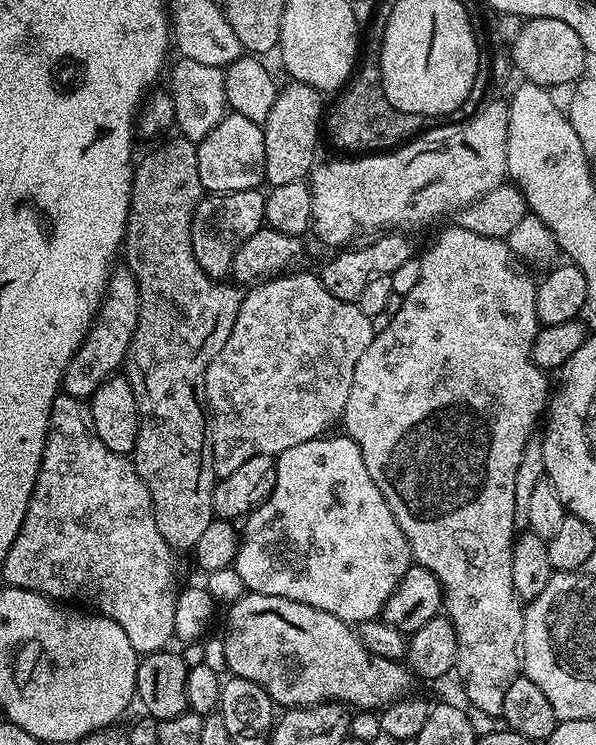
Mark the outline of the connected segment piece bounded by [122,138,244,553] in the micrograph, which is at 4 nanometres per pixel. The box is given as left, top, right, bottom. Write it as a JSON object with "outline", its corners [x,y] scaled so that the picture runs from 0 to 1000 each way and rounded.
{"outline":[[[307,185],[294,187],[265,195],[237,215],[233,211],[227,221],[205,344],[215,348],[211,358],[235,387],[232,438],[211,479],[211,503],[225,523],[225,540],[232,540],[235,557],[232,593],[218,616],[238,647],[245,647],[245,658],[252,658],[265,717],[272,717],[284,736],[302,742],[314,736],[315,740],[327,737],[332,722],[359,697],[356,664],[366,640],[356,624],[352,560],[346,552],[342,514],[359,475],[379,464],[379,454],[386,454],[386,443],[393,443],[393,427],[399,427],[409,392],[394,380],[351,373],[339,357],[332,357],[332,346],[326,346],[312,303],[320,302],[322,289],[344,255],[332,239],[329,193]]]}

